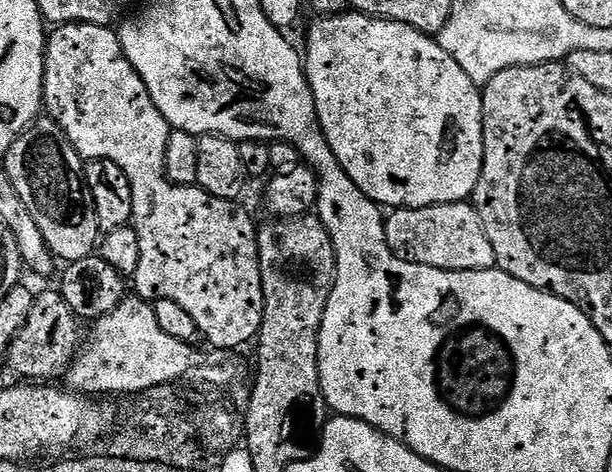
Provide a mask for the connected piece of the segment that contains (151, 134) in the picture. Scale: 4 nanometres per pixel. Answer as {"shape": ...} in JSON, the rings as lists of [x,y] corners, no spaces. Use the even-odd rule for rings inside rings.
{"shape":[[[77,23],[57,26],[49,34],[46,43],[42,96],[49,116],[53,117],[54,122],[62,128],[63,135],[70,140],[74,150],[86,161],[104,159],[116,163],[116,167],[120,167],[120,171],[124,171],[124,175],[132,187],[132,211],[134,212],[132,224],[136,235],[140,239],[140,263],[136,267],[132,278],[133,292],[143,301],[149,303],[160,299],[169,299],[172,303],[178,303],[180,307],[184,307],[184,311],[188,311],[188,315],[192,315],[199,334],[203,338],[206,336],[207,342],[205,341],[205,344],[207,346],[215,349],[238,351],[241,350],[241,345],[246,345],[249,341],[251,344],[257,338],[264,319],[264,291],[262,290],[262,276],[258,266],[258,229],[256,224],[254,225],[253,219],[250,218],[249,211],[241,209],[241,204],[238,201],[229,201],[228,199],[208,195],[208,191],[199,189],[197,184],[176,185],[166,176],[166,148],[172,130],[169,123],[164,119],[164,115],[160,115],[156,103],[152,103],[152,95],[148,91],[144,79],[140,79],[140,75],[134,70],[132,63],[128,63],[128,59],[123,57],[122,47],[118,44],[115,30],[104,25],[79,25]]]}

